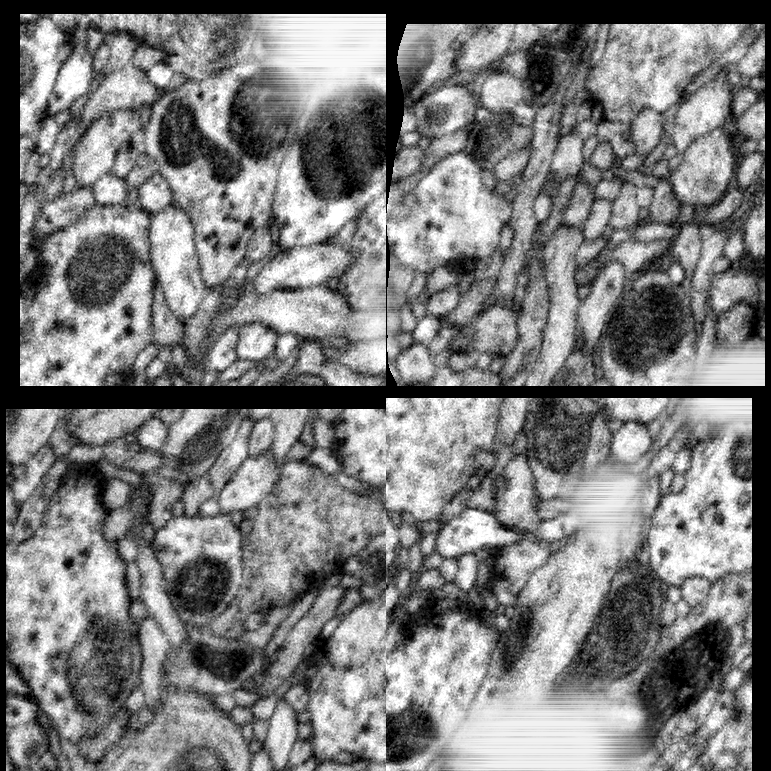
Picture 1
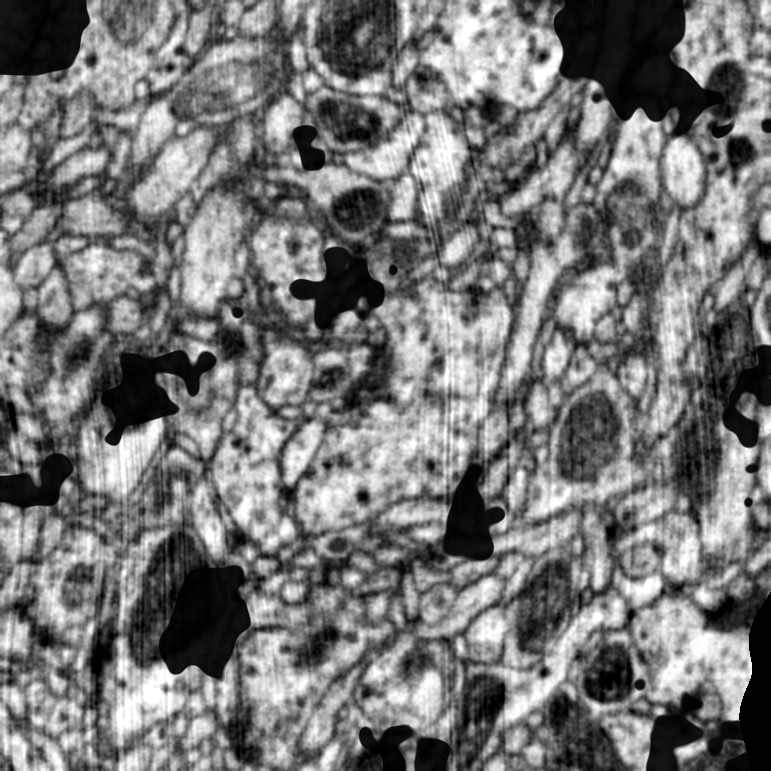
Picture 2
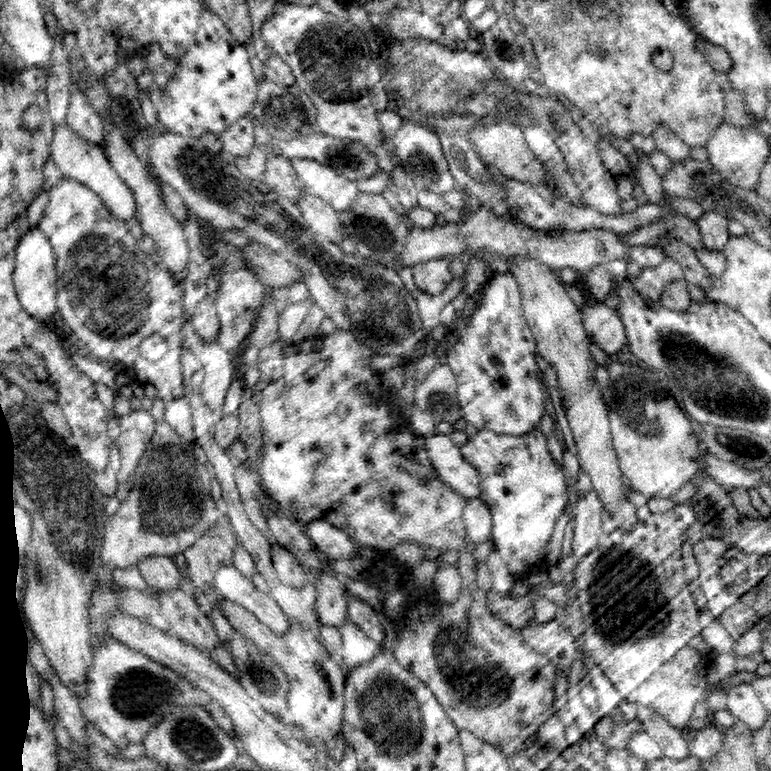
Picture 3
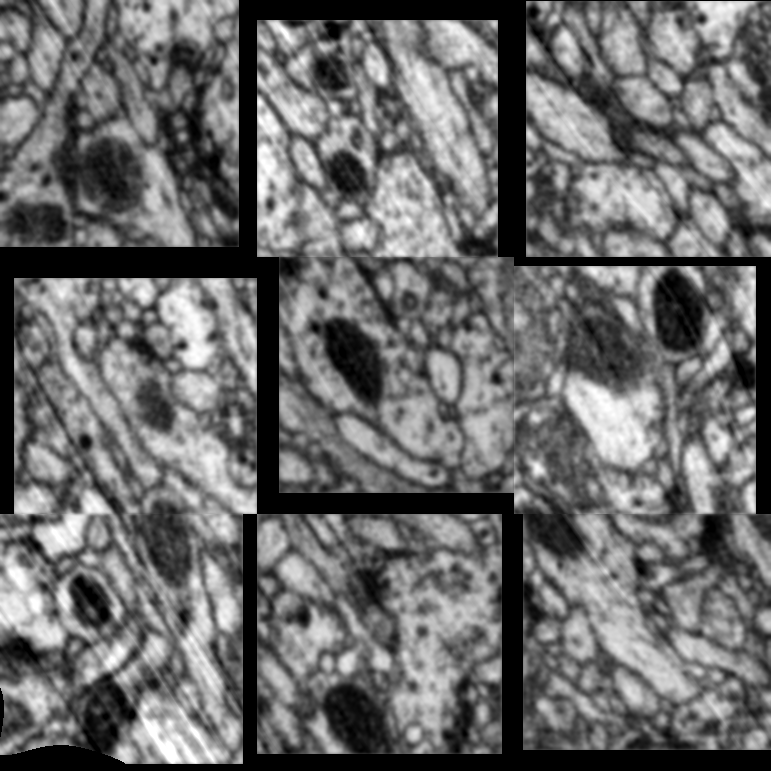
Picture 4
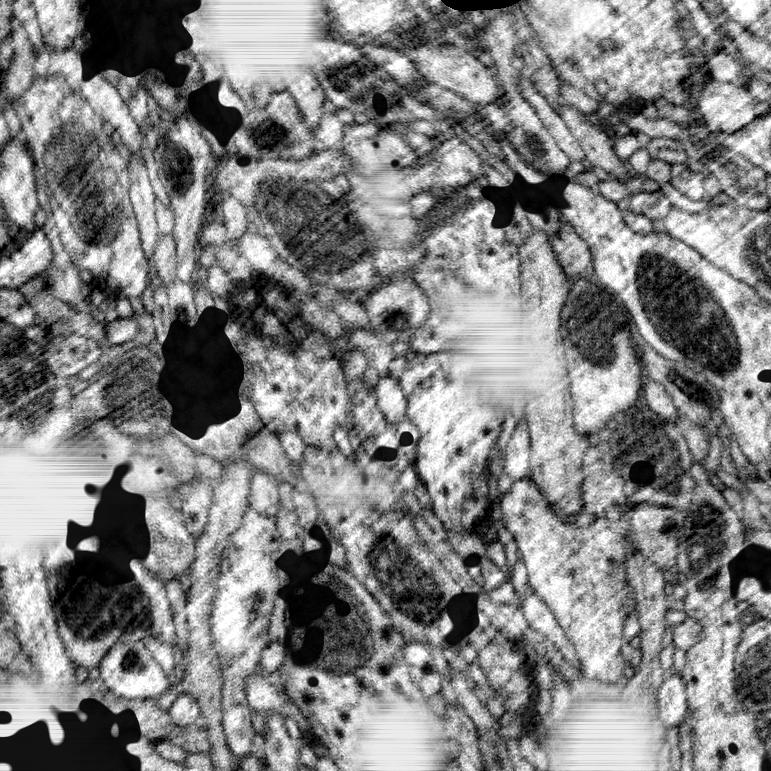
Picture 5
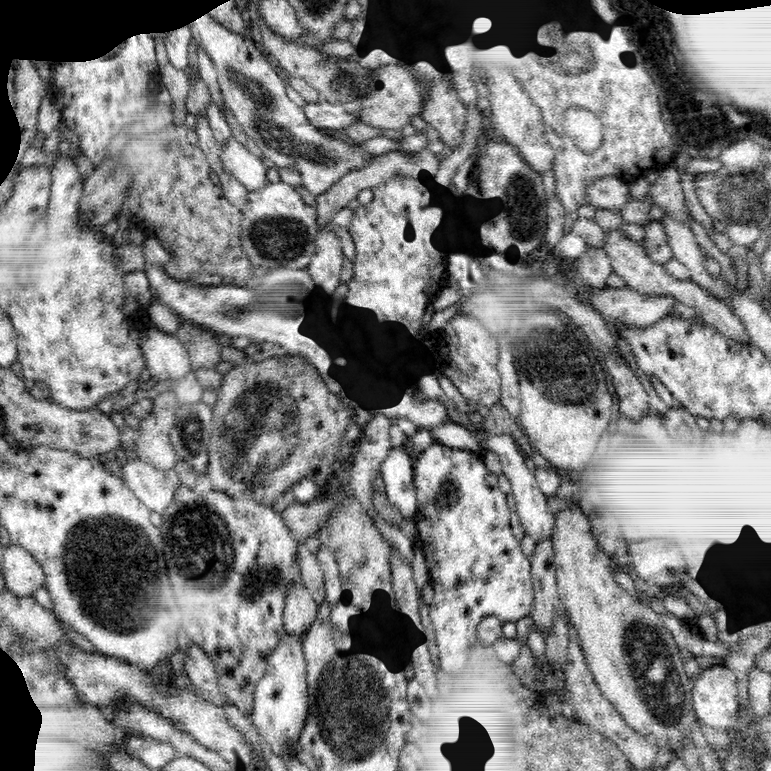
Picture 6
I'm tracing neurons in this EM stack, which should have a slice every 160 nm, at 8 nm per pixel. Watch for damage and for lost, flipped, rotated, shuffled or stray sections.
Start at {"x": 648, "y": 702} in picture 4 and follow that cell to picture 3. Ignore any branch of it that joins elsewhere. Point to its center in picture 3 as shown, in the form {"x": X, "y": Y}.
{"x": 671, "y": 740}

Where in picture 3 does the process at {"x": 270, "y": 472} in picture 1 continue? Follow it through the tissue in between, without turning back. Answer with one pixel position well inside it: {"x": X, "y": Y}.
{"x": 325, "y": 182}

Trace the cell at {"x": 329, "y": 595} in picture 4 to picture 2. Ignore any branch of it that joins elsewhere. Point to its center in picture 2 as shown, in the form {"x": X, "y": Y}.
{"x": 484, "y": 593}

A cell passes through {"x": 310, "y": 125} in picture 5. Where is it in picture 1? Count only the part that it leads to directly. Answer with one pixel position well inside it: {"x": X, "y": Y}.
{"x": 152, "y": 641}

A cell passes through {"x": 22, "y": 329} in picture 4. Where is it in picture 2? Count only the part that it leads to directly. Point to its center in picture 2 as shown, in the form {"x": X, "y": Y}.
{"x": 694, "y": 366}

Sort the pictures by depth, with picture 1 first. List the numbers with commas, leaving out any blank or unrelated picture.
1, 6, 5, 3, 2, 4

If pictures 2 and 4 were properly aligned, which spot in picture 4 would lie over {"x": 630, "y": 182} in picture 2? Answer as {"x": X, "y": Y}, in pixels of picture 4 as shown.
{"x": 65, "y": 139}

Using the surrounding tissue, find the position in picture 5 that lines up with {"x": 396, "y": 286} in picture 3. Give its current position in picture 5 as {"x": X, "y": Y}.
{"x": 324, "y": 194}

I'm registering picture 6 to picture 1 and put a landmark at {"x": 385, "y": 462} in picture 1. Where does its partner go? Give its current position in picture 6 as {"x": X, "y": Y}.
{"x": 110, "y": 103}

